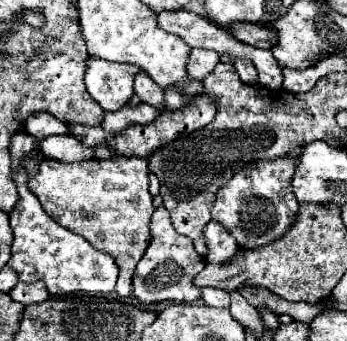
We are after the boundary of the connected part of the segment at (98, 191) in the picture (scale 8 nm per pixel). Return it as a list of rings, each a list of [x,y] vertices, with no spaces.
[[[142,157],[90,159],[62,163],[42,159],[40,171],[28,179],[28,189],[38,197],[44,211],[62,227],[84,235],[94,247],[110,253],[120,267],[116,295],[132,297],[132,275],[150,243],[150,217],[154,213],[148,193],[148,161]]]

